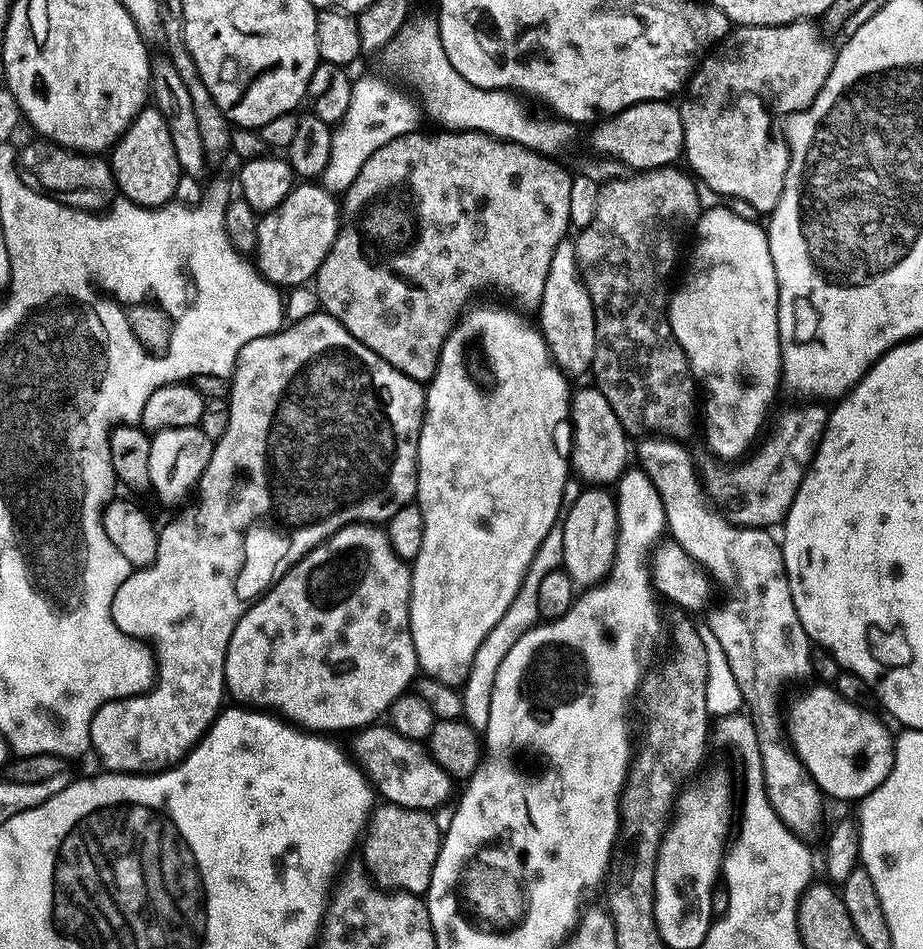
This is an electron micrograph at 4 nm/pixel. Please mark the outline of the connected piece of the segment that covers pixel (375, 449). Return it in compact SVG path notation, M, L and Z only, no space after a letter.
M321 310L310 318L289 323L280 331L254 338L242 346L236 359L236 370L230 377L230 395L227 399L230 410L230 426L226 426L226 434L215 441L212 446L212 457L202 474L200 483L194 492L194 499L185 503L180 512L165 528L158 532L158 550L156 561L138 568L128 575L126 582L118 586L118 594L114 594L112 617L126 635L136 640L147 642L155 657L156 683L142 696L128 696L125 700L111 700L102 705L90 722L91 751L105 764L107 771L112 774L155 774L166 768L175 768L189 752L195 748L201 738L215 725L217 716L222 711L226 700L224 687L224 663L226 662L226 646L230 646L230 634L234 634L234 626L246 614L251 604L256 603L272 585L286 575L289 570L301 560L307 552L314 550L324 540L328 540L338 530L348 524L383 525L402 506L413 503L416 498L416 447L424 421L426 404L408 404L404 412L396 412L396 404L392 404L392 416L388 412L384 392L400 392L400 404L408 404L408 400L416 400L416 396L408 396L408 376L402 374L394 366L384 368L384 360L370 346L358 342L350 330L342 322L338 322Z

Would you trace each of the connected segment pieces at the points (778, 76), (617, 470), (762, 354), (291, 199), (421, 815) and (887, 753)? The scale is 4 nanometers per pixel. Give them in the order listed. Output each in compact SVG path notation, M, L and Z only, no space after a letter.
M812 22L779 24L778 26L766 26L765 28L740 26L729 31L719 47L711 54L705 55L704 59L700 61L696 71L692 74L692 79L686 85L686 91L683 93L683 96L685 95L684 101L679 101L678 104L680 117L682 118L682 130L684 131L684 156L686 161L688 160L689 165L687 164L687 167L694 173L695 179L701 185L709 187L710 190L716 193L717 197L733 196L736 200L745 200L754 211L764 212L764 214L770 214L774 211L777 202L782 198L782 186L786 182L788 146L783 139L772 140L772 123L775 122L776 116L784 118L793 112L800 112L804 108L809 108L814 102L814 98L818 98L818 90L822 90L822 86L826 82L834 63L834 48L824 44L823 38L825 39L818 31L817 25Z
M588 386L580 393L573 395L570 400L570 425L572 424L572 456L570 452L570 464L576 472L585 480L588 486L612 486L624 475L629 467L630 461L630 443L623 426L618 422L614 410L610 410L610 402L595 386Z
M722 206L705 208L694 225L695 236L696 249L688 260L684 285L671 293L668 302L668 321L674 338L678 338L678 346L682 346L686 354L697 385L703 395L704 392L708 395L702 400L702 432L704 428L704 440L712 451L709 453L732 462L745 455L744 444L755 438L776 396L776 387L779 389L782 384L778 278L774 258L770 258L767 231L754 221Z
M300 182L274 210L258 220L254 263L265 280L284 290L304 286L315 277L340 229L340 209L329 189L316 182Z
M387 802L377 803L373 807L362 836L362 848L364 844L363 867L377 885L386 890L427 893L442 839L442 824L434 817L432 812Z
M828 686L810 689L792 712L791 745L825 797L859 802L890 774L896 757L894 732L868 710Z

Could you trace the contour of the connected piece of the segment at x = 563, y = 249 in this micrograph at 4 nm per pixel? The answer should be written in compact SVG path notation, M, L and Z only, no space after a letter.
M571 239L561 240L554 250L550 274L546 274L546 290L542 290L539 316L540 334L557 368L569 378L587 373L596 353L596 315L590 294L580 279L580 268L576 265L576 245Z

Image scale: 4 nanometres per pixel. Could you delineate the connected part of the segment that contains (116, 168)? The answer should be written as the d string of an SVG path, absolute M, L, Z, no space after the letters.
M146 106L136 115L134 122L120 136L120 141L110 150L110 163L123 199L133 200L144 208L160 208L173 203L182 173L170 130L166 130L166 118L162 118L155 106Z

